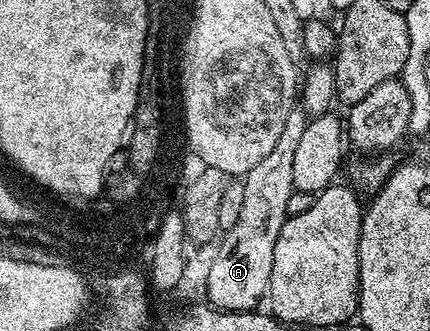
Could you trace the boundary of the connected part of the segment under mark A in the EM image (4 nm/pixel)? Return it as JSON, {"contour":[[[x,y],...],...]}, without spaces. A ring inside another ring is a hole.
{"contour":[[[296,109],[285,117],[285,129],[277,145],[262,161],[257,161],[241,181],[245,185],[245,202],[241,217],[233,229],[222,232],[219,248],[207,267],[207,299],[212,308],[220,311],[253,311],[264,302],[271,286],[273,273],[273,248],[277,246],[277,233],[287,220],[289,197],[295,192],[293,185],[293,153],[305,133],[308,116]]]}

